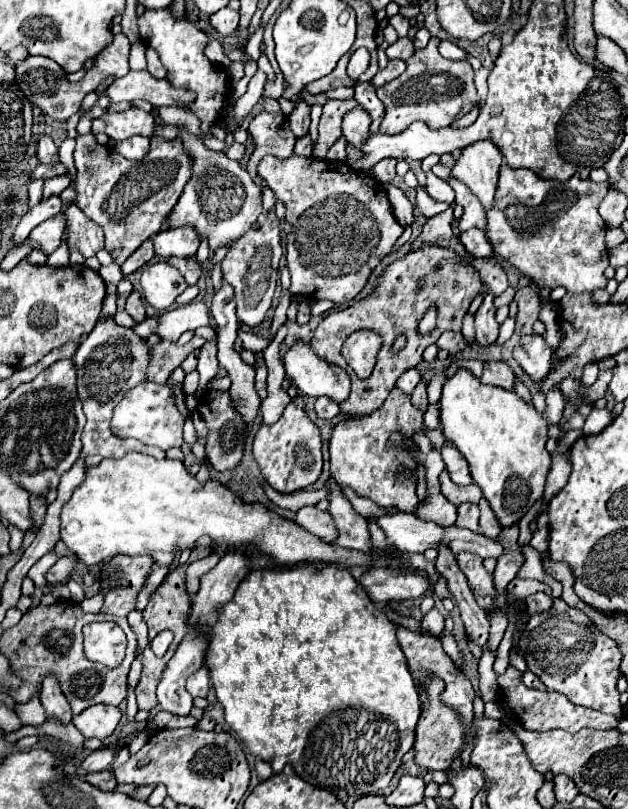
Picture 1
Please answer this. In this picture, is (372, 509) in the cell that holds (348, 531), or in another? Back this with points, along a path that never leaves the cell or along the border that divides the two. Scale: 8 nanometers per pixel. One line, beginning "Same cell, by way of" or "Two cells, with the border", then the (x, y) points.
Two cells, with the border (342, 487), (346, 499), (350, 500), (353, 508), (367, 519)

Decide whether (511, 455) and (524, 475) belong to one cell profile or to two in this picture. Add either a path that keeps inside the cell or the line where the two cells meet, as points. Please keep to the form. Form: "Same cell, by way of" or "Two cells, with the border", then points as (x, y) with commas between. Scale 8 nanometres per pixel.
Same cell, by way of (520, 466)

